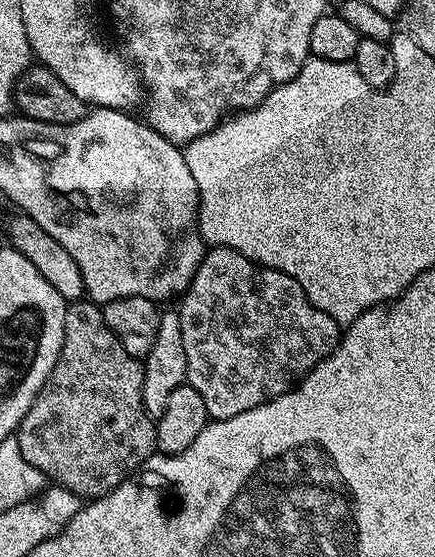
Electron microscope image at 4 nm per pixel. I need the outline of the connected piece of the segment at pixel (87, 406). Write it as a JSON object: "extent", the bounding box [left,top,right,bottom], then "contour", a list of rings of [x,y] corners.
{"extent":[17,300,156,500],"contour":[[[90,300],[72,302],[65,312],[65,332],[57,364],[17,431],[21,456],[54,485],[64,486],[80,500],[105,496],[131,477],[146,458],[156,453],[155,422],[143,403],[143,363],[134,358],[105,324],[102,309]]]}

